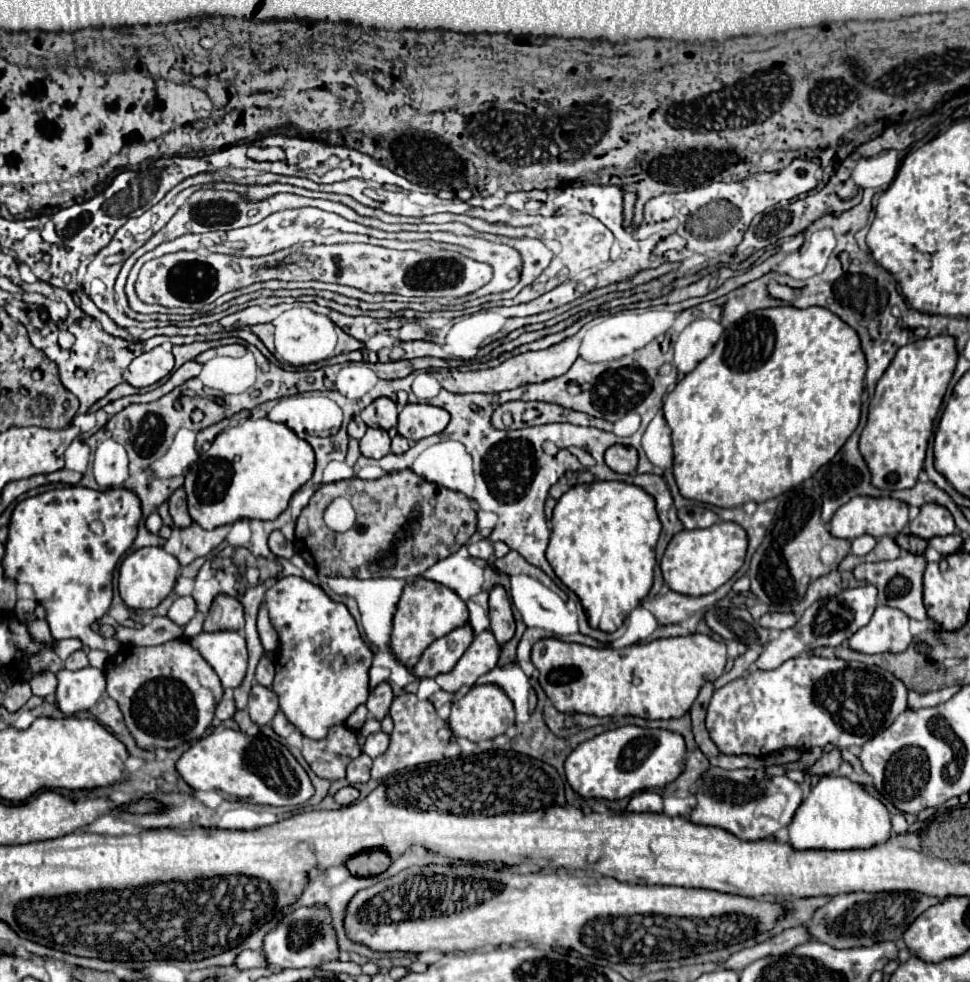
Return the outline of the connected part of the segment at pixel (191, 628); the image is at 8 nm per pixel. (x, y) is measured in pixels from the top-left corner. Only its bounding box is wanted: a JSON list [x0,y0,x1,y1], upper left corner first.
[184,612,205,641]

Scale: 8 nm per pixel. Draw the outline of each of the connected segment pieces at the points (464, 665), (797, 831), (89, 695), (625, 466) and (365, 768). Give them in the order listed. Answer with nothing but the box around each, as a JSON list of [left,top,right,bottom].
[[436,631,500,691],[788,775,892,851],[56,667,104,715],[606,445,638,473],[346,755,372,785]]

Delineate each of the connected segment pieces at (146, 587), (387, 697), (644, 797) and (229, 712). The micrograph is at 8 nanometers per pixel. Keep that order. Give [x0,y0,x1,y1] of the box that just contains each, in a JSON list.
[[118,547,180,609],[366,681,394,721],[626,791,662,813],[216,695,236,721]]

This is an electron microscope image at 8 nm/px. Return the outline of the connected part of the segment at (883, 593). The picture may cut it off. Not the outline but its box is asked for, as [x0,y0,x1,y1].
[854,553,926,621]

